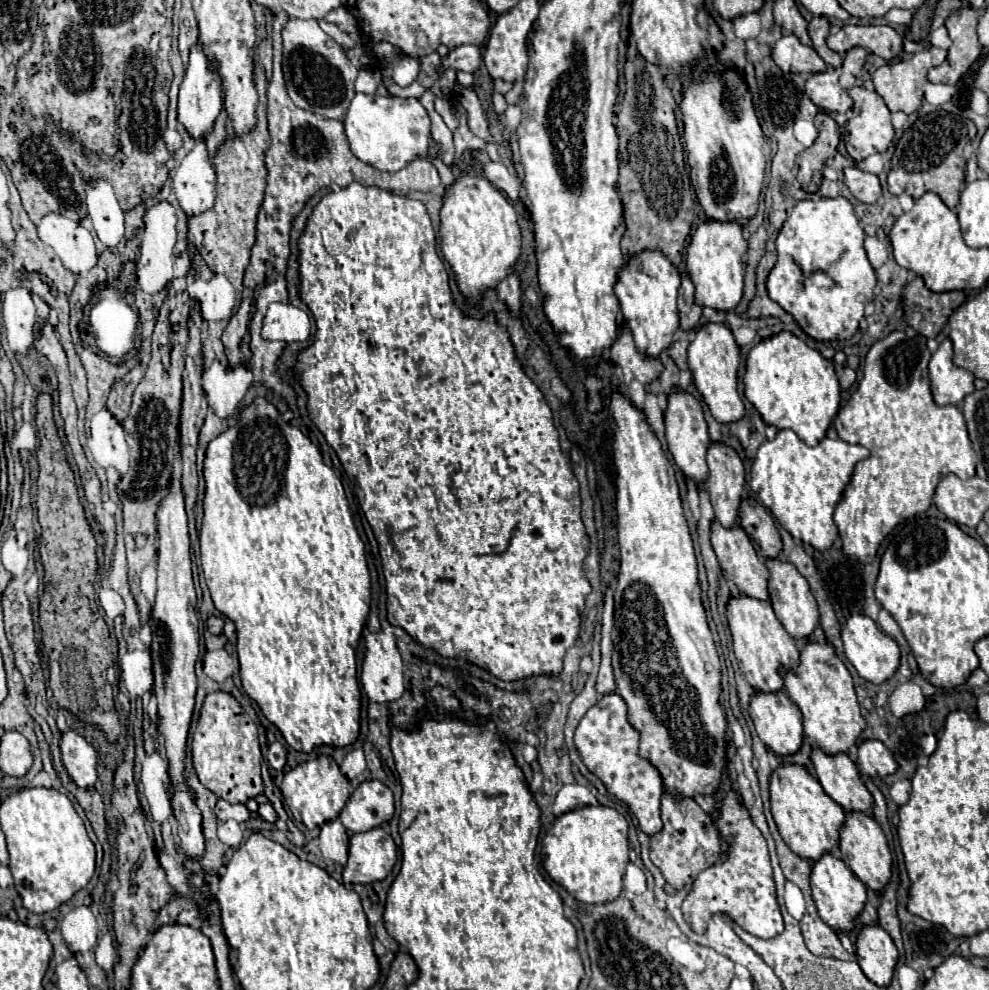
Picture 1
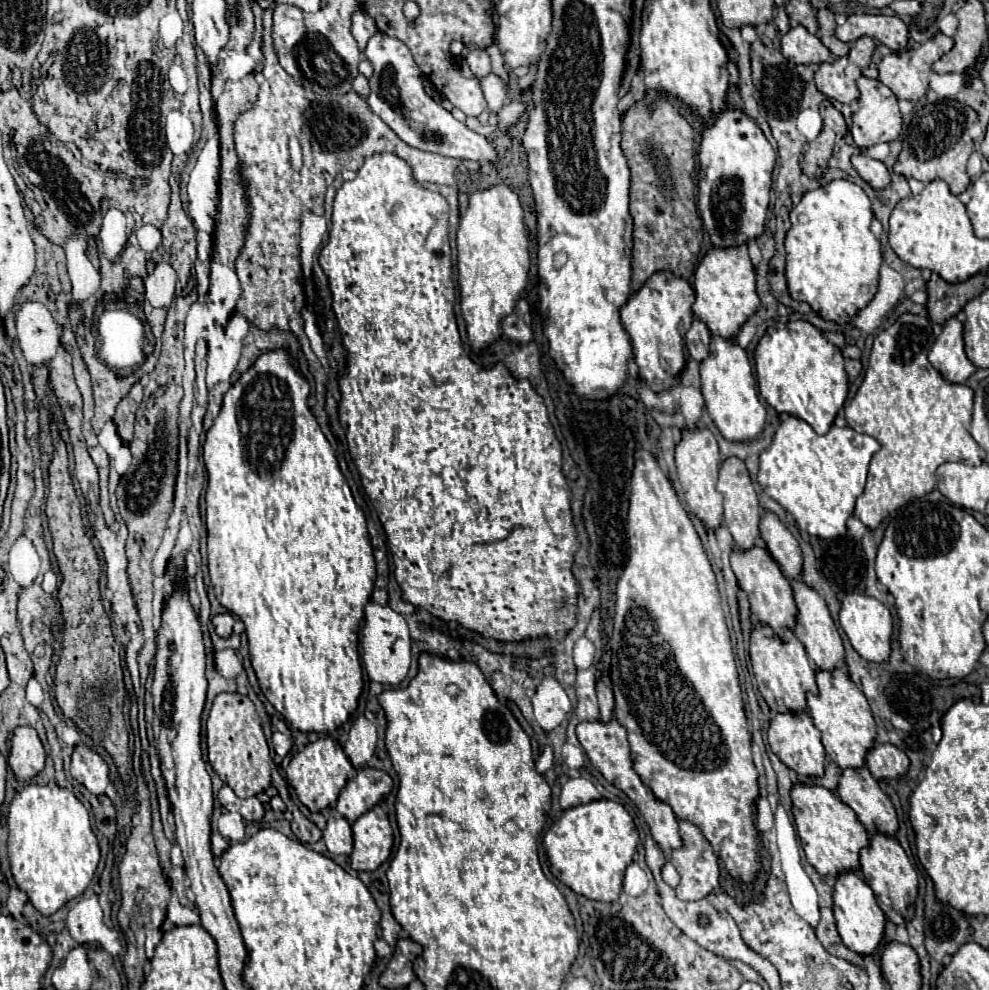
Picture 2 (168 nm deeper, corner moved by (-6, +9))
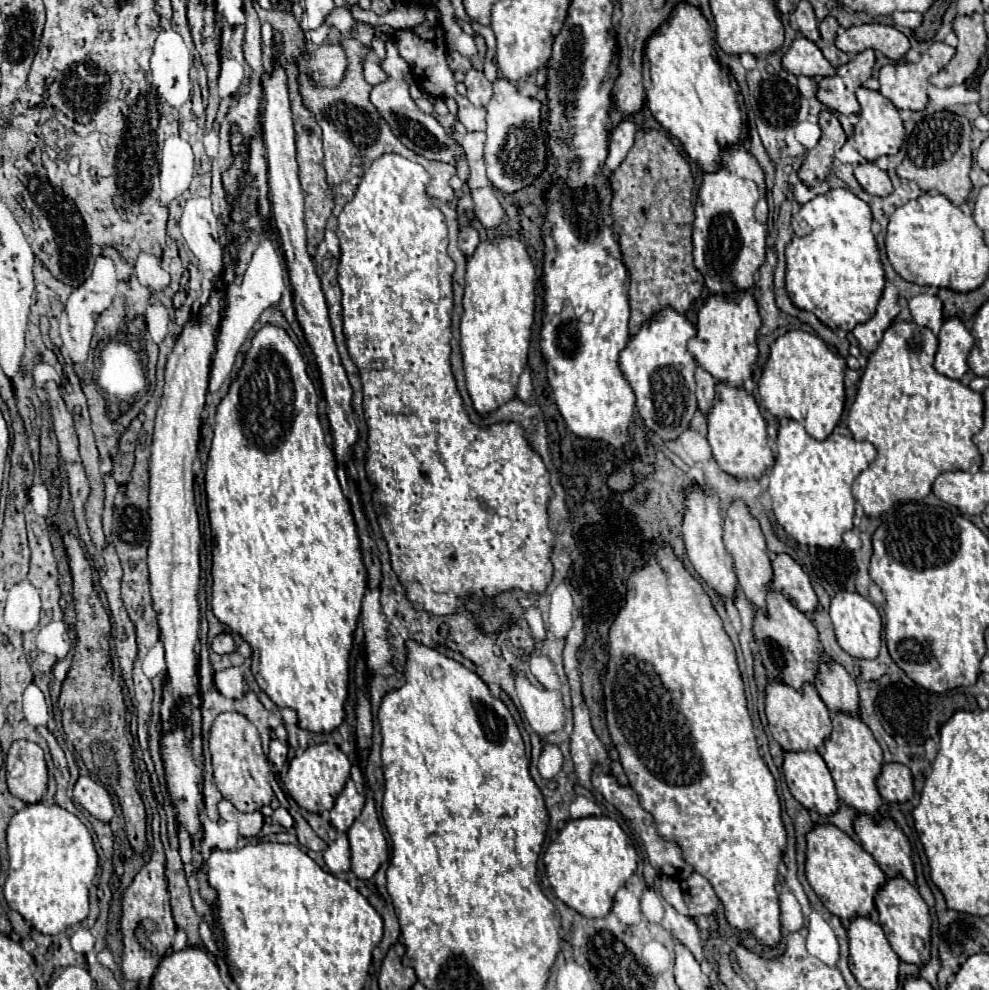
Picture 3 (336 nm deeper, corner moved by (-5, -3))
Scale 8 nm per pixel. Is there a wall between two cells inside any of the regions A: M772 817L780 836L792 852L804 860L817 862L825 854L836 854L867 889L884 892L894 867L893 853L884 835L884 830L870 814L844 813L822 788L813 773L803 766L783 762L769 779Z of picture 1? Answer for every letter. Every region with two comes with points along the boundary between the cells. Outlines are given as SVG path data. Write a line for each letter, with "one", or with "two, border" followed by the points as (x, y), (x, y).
A: two, border (847, 813), (838, 830), (838, 854)

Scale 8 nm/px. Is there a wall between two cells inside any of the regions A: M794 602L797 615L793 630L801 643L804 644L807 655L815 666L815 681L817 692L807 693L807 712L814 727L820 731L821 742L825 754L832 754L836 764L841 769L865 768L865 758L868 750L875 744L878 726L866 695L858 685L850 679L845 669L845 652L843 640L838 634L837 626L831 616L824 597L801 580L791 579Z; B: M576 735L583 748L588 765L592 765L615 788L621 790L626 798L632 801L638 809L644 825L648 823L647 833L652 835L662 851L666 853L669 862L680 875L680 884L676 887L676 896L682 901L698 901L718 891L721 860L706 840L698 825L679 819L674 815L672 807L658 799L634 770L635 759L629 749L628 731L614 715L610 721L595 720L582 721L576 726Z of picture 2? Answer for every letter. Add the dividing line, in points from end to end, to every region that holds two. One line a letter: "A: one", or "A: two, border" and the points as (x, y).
A: two, border (844, 668), (838, 666), (831, 670), (824, 668), (816, 669)
B: two, border (677, 818), (678, 834), (681, 843), (666, 853)

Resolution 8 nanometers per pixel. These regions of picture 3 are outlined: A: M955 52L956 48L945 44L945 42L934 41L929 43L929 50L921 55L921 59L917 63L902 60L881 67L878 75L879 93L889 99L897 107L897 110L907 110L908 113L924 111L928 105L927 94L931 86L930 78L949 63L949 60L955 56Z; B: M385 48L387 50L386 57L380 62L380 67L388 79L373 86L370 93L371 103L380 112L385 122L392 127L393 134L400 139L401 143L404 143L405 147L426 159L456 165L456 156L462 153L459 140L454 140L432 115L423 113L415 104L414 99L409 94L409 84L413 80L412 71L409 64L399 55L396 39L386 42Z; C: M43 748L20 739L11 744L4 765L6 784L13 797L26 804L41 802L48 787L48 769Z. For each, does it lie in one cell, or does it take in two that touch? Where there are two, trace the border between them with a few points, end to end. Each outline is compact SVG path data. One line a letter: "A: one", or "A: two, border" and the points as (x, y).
A: one
B: one
C: one

